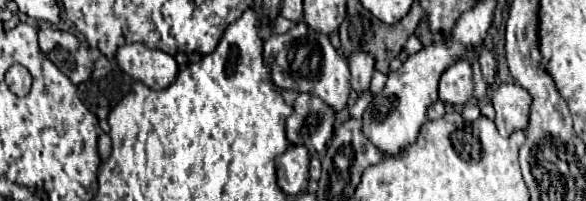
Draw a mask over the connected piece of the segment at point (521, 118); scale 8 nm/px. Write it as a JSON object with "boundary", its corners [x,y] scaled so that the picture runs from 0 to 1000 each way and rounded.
{"boundary":[[[862,413],[841,443],[838,512],[845,532],[845,622],[858,682],[872,672],[882,642],[899,632],[906,483],[882,413]]]}

